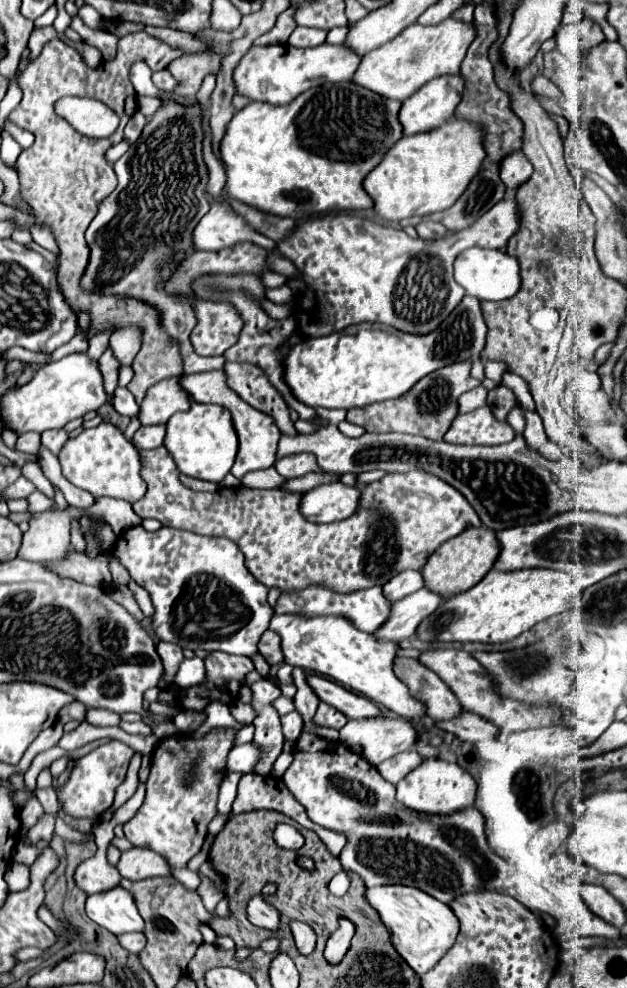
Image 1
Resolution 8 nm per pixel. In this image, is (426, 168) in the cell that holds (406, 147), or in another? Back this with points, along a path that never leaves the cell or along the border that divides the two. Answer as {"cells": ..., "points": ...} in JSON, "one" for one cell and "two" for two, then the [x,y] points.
{"cells":"one","points":[[411,154]]}

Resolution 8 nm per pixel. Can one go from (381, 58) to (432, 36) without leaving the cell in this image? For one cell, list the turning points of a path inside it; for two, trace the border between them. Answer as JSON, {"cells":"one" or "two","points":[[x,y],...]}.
{"cells":"one","points":[[409,48]]}

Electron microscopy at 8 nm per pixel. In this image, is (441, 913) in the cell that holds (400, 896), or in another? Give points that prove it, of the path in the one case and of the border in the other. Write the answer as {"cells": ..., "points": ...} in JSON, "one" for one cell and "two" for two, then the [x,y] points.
{"cells":"one","points":[[429,915]]}

